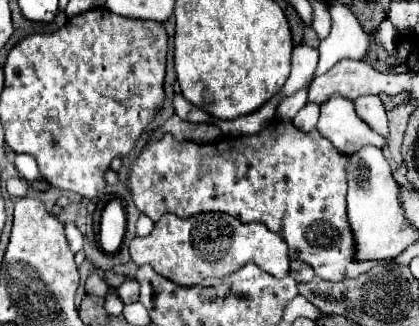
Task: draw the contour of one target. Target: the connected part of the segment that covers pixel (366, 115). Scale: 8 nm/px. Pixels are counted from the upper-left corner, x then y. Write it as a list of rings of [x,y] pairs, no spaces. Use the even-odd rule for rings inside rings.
[[[361,96],[355,100],[355,110],[361,120],[365,120],[373,130],[379,130],[385,138],[389,138],[385,106],[379,96]]]

